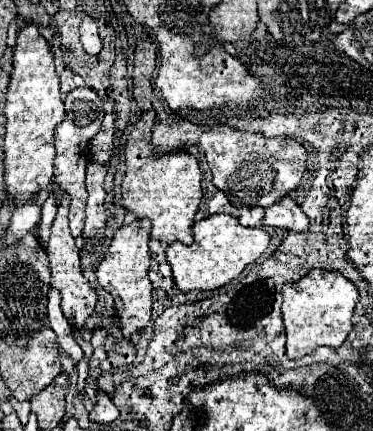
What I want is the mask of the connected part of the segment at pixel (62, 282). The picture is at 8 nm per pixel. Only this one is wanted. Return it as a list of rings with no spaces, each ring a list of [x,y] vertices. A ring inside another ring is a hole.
[[[64,195],[60,199],[60,207],[58,207],[58,215],[52,223],[52,235],[48,239],[46,245],[46,255],[48,261],[50,261],[50,273],[52,273],[52,287],[58,289],[62,293],[62,311],[64,311],[64,317],[76,327],[80,329],[86,319],[94,313],[94,307],[96,307],[96,301],[98,301],[98,295],[96,295],[96,289],[90,287],[88,279],[84,279],[82,275],[82,267],[80,267],[80,257],[78,257],[78,247],[74,243],[74,237],[68,233],[68,195]]]

